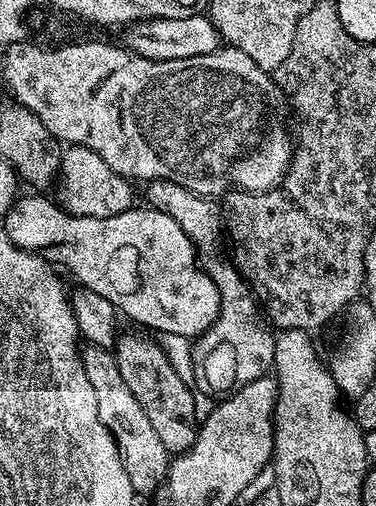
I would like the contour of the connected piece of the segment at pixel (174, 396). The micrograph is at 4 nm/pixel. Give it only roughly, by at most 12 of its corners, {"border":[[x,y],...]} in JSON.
{"border":[[118,336],[123,383],[170,455],[197,438],[195,393],[156,340]]}

